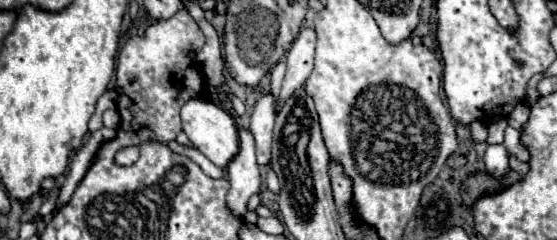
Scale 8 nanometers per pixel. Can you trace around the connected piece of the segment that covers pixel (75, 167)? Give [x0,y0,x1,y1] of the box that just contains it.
[54,128,116,208]

